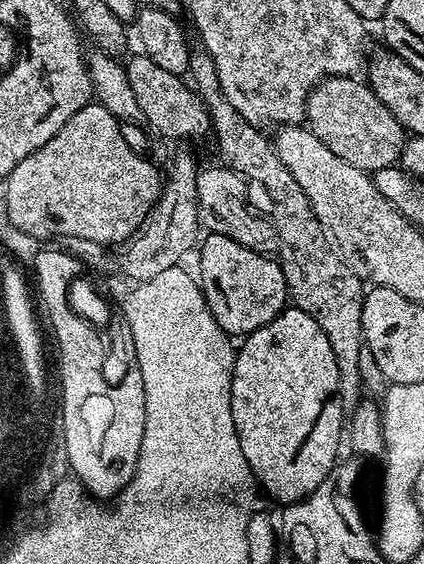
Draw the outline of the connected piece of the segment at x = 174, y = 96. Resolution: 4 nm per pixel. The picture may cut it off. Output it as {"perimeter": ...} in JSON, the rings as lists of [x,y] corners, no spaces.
{"perimeter":[[[142,54],[128,55],[125,67],[129,74],[129,86],[133,86],[133,98],[137,98],[143,119],[152,129],[155,127],[161,135],[171,140],[199,140],[206,132],[208,135],[212,131],[207,105],[183,76],[174,76],[169,74],[169,70],[161,70],[153,58]]]}

